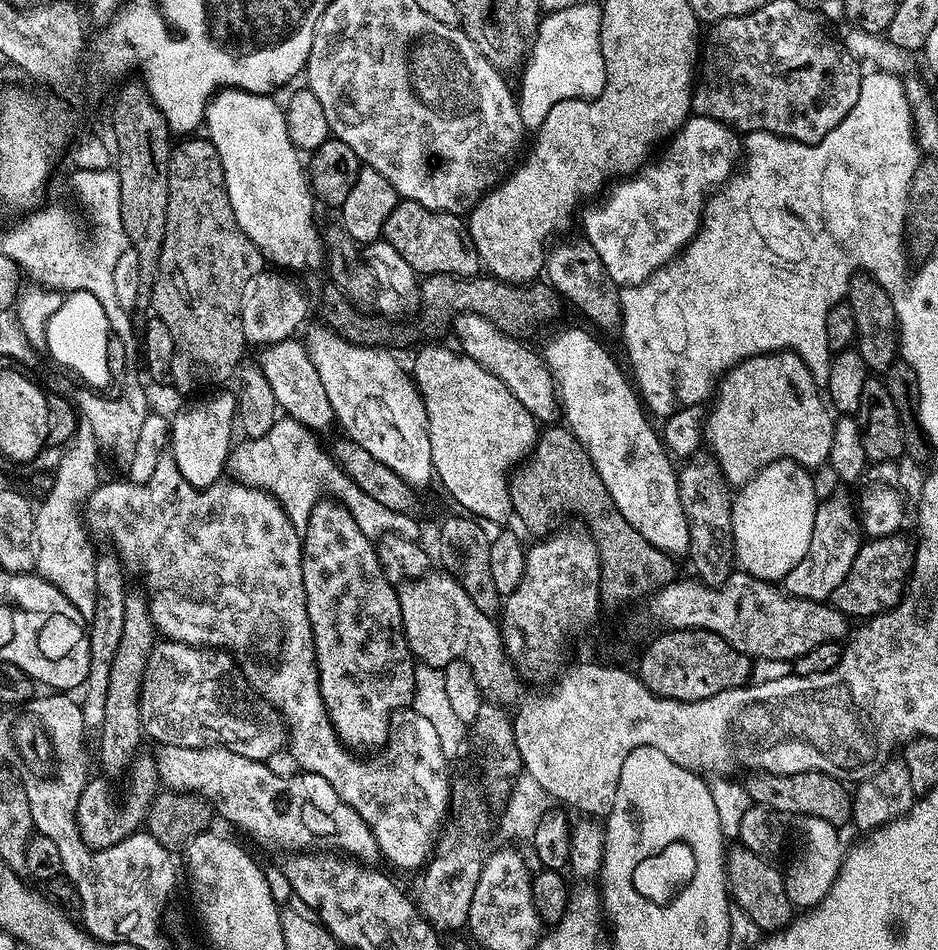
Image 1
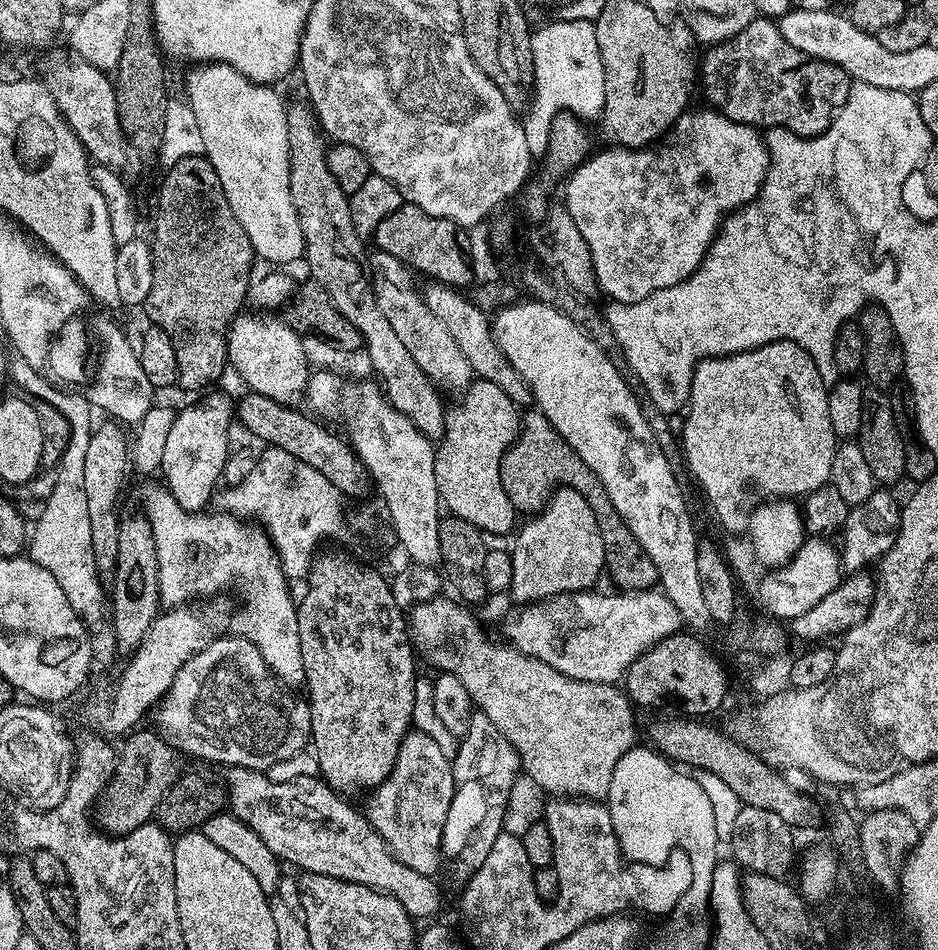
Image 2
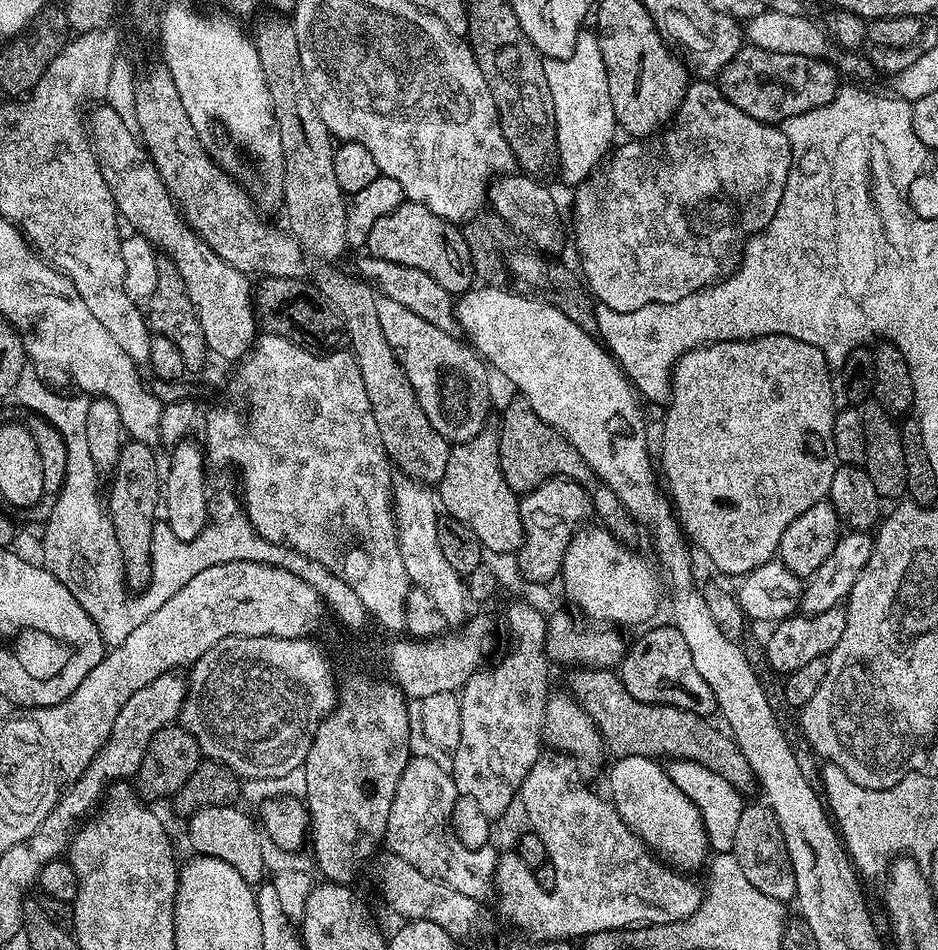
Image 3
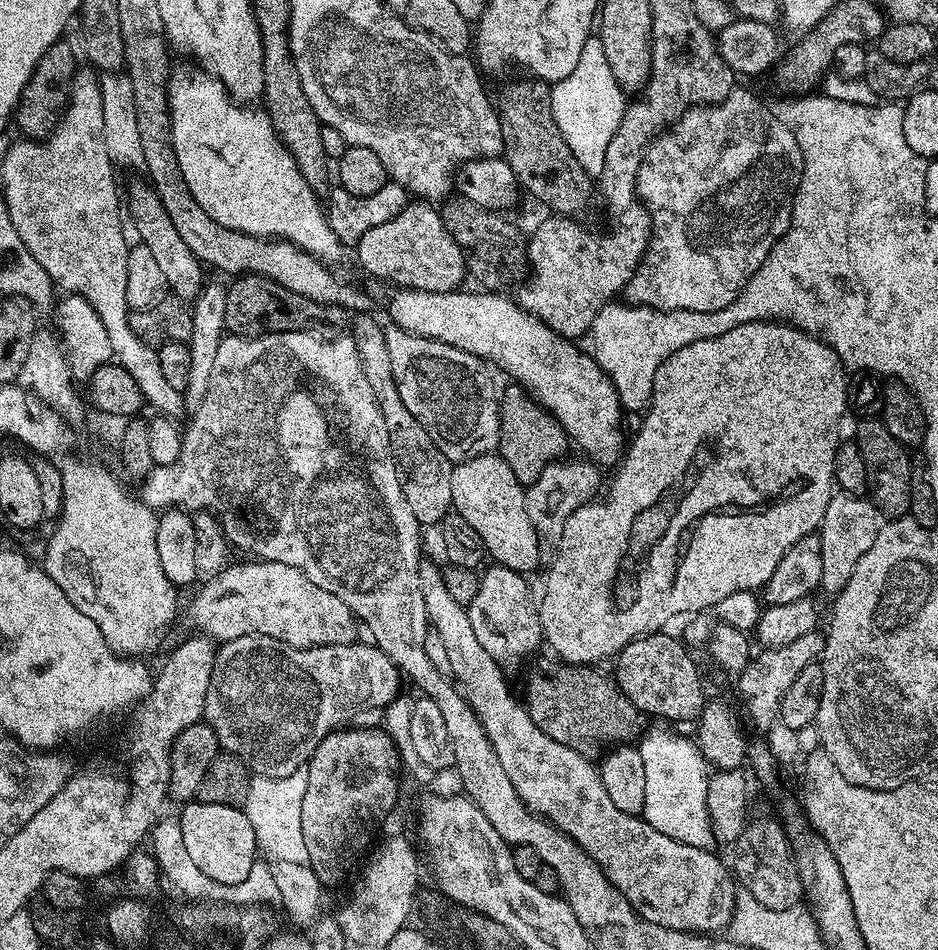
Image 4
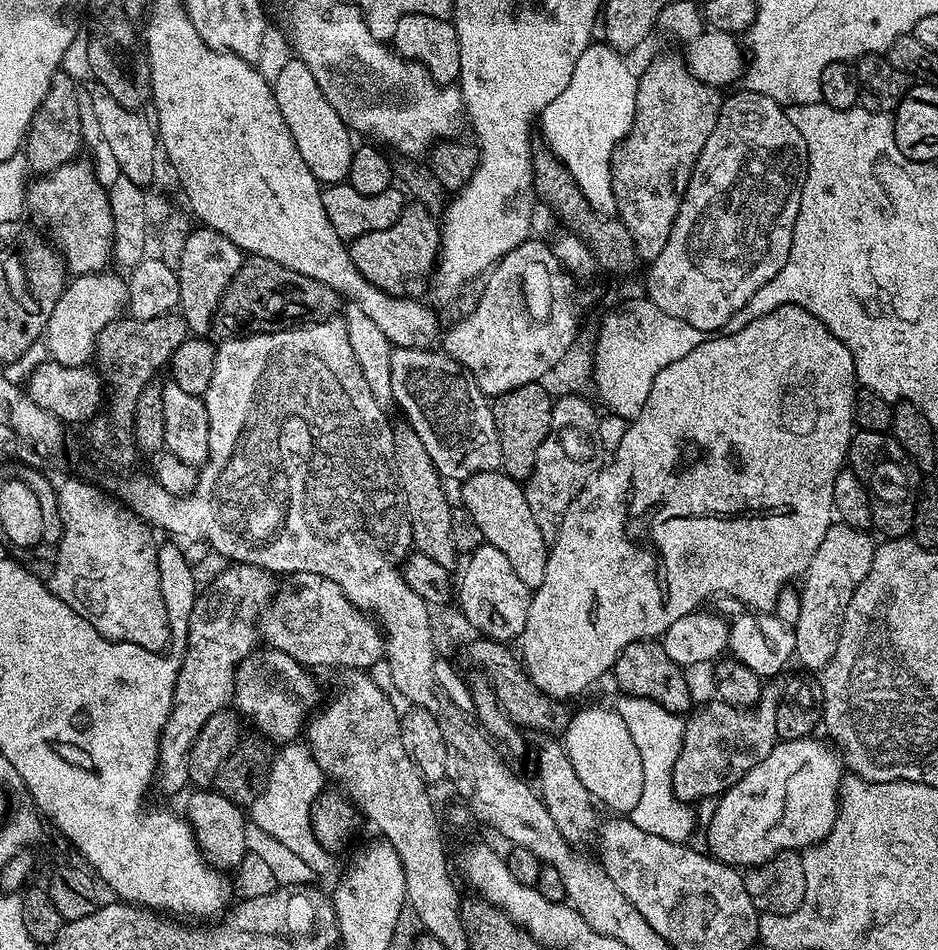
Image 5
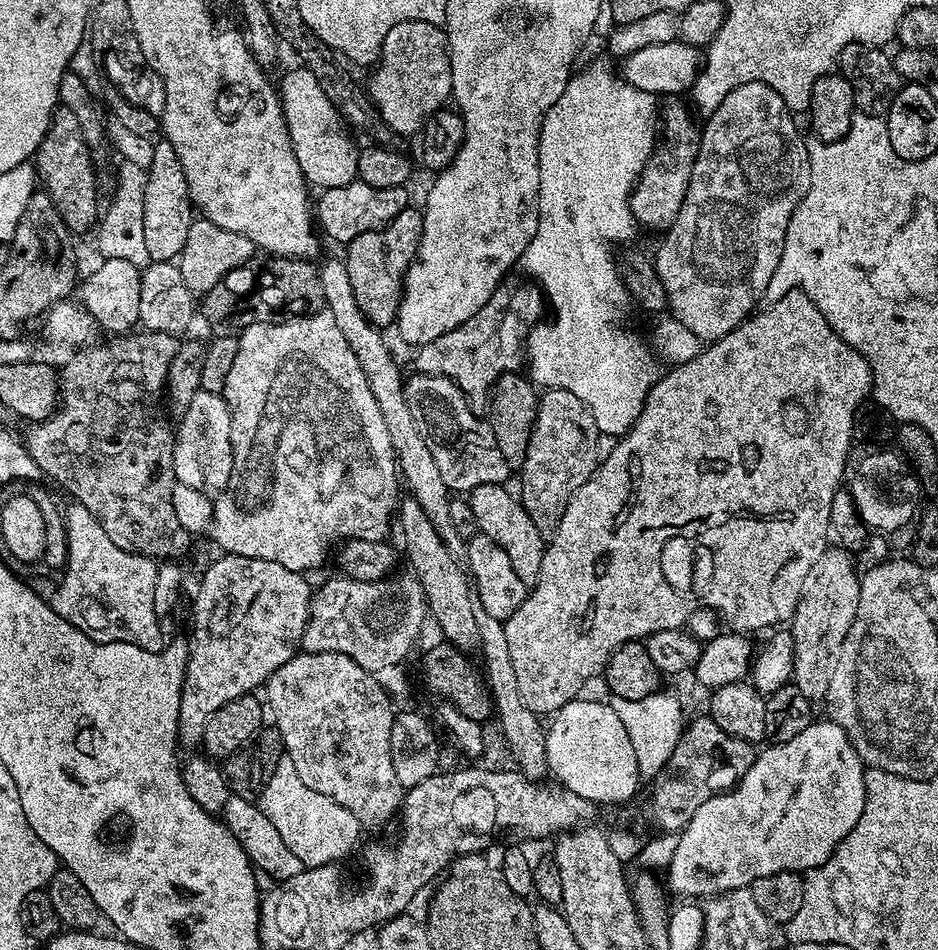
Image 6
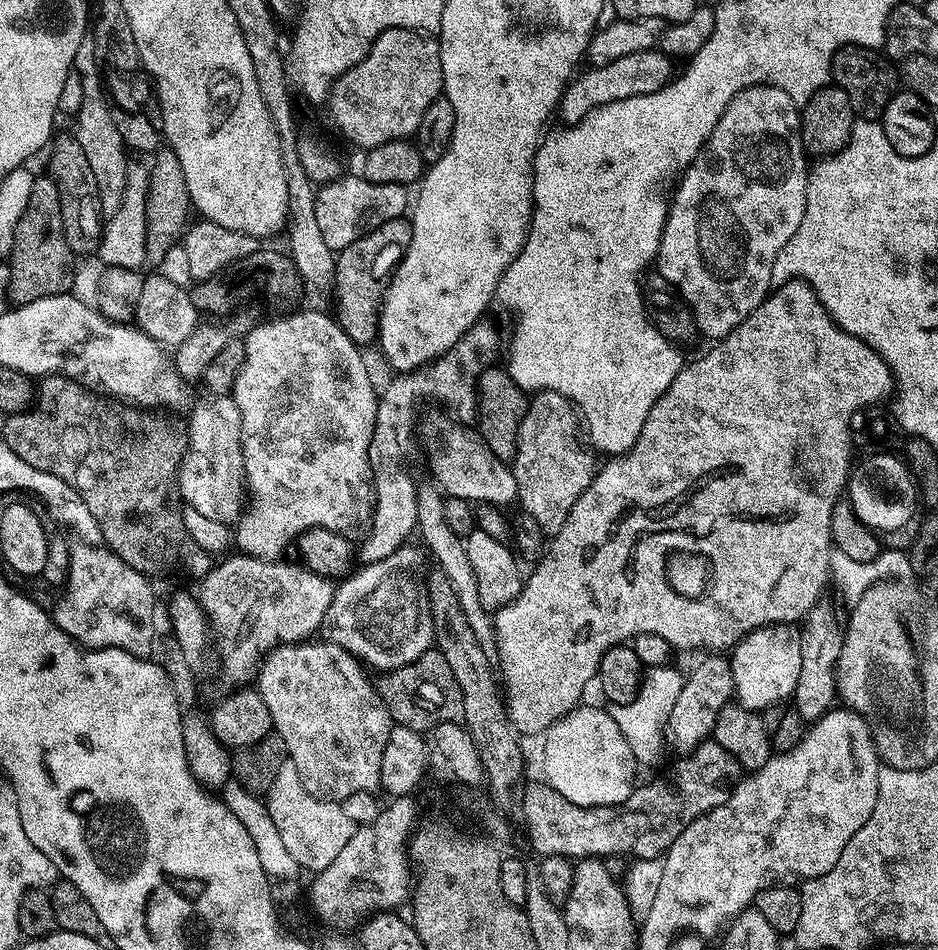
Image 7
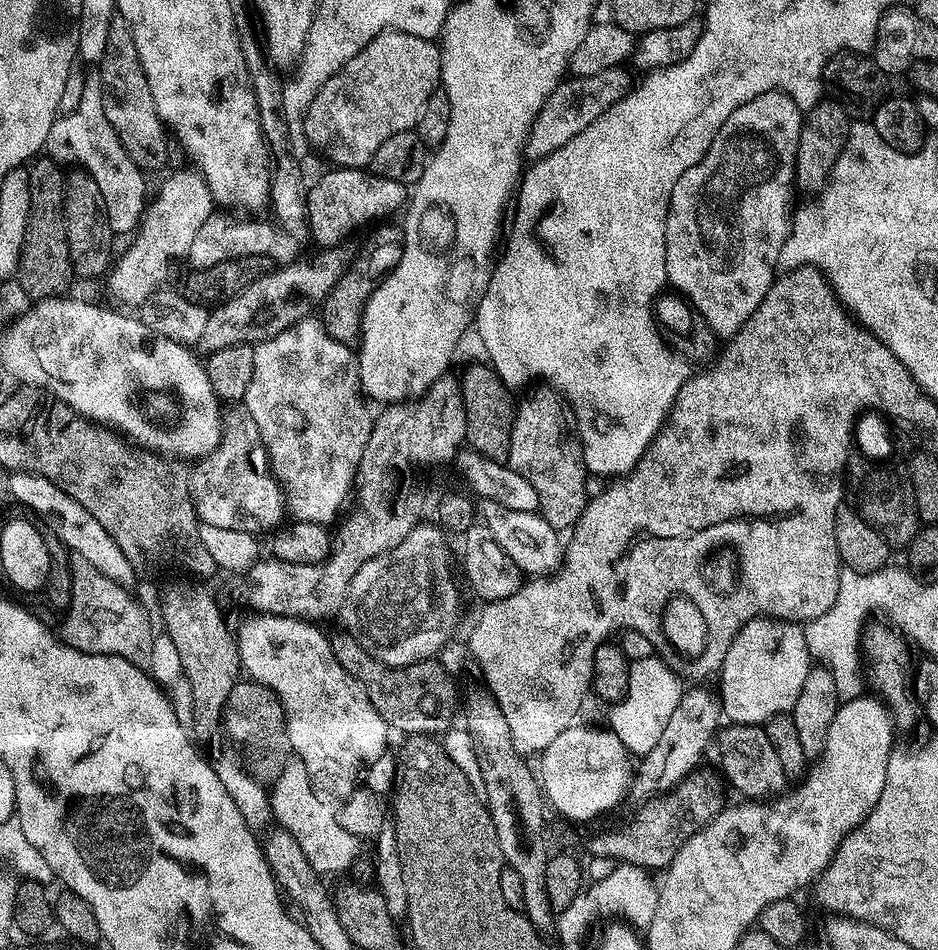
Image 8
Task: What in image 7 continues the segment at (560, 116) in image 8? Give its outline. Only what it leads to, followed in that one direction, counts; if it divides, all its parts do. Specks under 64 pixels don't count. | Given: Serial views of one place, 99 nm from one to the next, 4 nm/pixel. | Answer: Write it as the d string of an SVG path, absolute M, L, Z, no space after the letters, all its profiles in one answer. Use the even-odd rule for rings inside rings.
M653 50L618 58L614 62L610 62L610 66L589 67L588 72L582 73L583 71L581 71L579 75L569 80L560 96L558 116L565 120L563 122L565 125L571 126L582 122L582 118L586 118L591 112L610 102L622 102L626 98L654 94L654 90L658 90L672 79L674 75L672 64L673 61L663 52Z

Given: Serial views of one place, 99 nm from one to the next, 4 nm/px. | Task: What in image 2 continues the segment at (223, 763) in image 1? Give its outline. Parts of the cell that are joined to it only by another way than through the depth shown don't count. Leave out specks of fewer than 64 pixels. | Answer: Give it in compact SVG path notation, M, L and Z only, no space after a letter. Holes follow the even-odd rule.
M230 766L225 772L226 800L230 802L229 811L248 826L269 847L270 852L283 863L300 868L299 871L307 873L326 874L332 878L358 882L362 886L370 886L394 897L409 916L432 916L440 908L440 888L431 876L418 874L410 866L406 866L386 846L386 842L372 828L367 815L355 812L347 804L345 797L337 789L331 788L321 777L308 774L301 776L300 780L270 780L267 773L261 769Z

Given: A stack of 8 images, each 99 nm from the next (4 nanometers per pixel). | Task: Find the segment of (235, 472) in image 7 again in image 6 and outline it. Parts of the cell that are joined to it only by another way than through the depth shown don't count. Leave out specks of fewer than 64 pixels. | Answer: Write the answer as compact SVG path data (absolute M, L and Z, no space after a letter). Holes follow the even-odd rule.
M201 390L194 394L192 403L183 412L180 425L174 428L174 474L177 481L212 494L219 488L227 489L232 478L232 423L227 402L219 392Z

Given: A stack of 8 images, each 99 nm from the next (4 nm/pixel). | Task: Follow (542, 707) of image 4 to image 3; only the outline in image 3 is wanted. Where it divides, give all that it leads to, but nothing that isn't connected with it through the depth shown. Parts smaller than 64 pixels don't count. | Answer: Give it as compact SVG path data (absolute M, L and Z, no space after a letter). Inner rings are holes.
M577 667L569 672L572 673L568 676L567 691L572 699L584 707L586 714L600 731L603 747L612 758L668 756L669 761L693 760L706 766L706 770L714 770L714 774L726 778L726 782L730 782L730 786L734 786L742 794L747 793L748 787L753 787L750 762L746 762L742 750L731 735L723 727L715 728L709 717L669 704L638 702L631 694L626 694L626 686L622 686L619 675L607 668Z

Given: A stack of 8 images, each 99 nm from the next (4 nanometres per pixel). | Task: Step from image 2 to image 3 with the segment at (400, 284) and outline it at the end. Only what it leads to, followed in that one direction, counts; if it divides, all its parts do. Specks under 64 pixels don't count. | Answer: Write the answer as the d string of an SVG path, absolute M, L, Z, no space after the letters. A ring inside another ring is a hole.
M380 296L376 305L382 334L386 334L386 342L390 342L418 398L418 406L430 418L430 426L453 445L466 444L485 431L492 396L488 393L489 369L480 353L463 339L455 340L453 333L438 330L426 318L418 318L394 298Z

